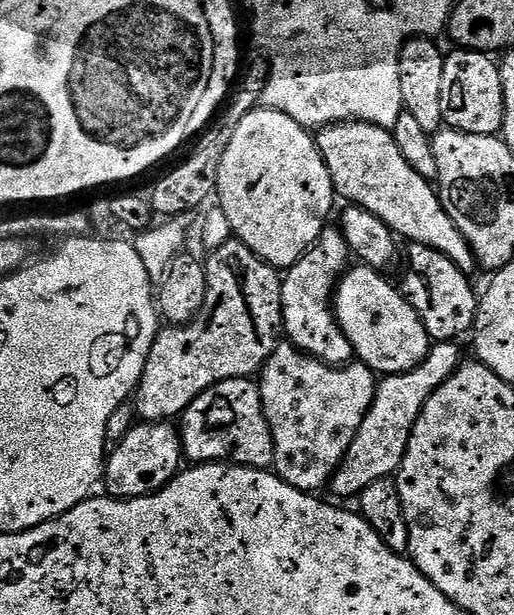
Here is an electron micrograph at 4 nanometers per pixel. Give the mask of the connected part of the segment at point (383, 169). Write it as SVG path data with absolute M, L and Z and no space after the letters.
M338 121L336 125L324 125L318 130L317 144L329 167L335 192L344 202L367 209L381 219L400 238L425 245L443 253L456 267L464 271L476 268L466 239L457 231L453 219L443 210L436 186L426 181L401 155L392 130L382 129L368 121Z

